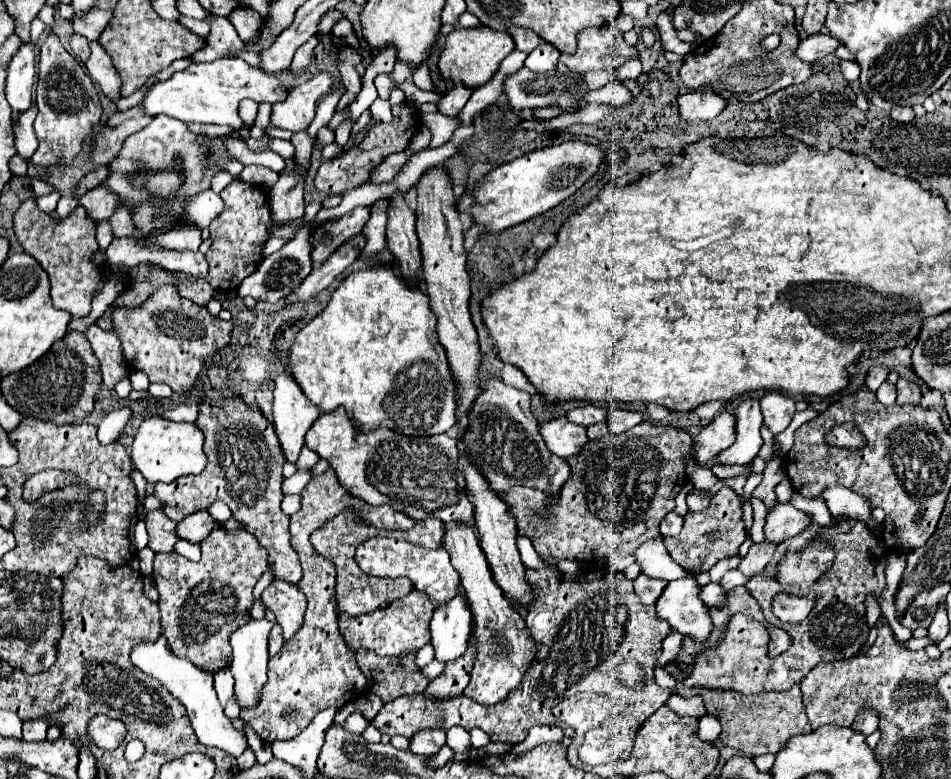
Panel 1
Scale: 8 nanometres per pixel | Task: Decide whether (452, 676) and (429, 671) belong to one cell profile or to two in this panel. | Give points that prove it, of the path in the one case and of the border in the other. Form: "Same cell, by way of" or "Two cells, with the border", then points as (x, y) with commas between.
Two cells, with the border (429, 683), (432, 682), (432, 680), (435, 680), (438, 676), (440, 676), (442, 672), (444, 672), (446, 664)

